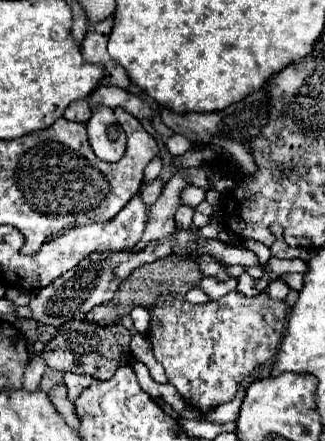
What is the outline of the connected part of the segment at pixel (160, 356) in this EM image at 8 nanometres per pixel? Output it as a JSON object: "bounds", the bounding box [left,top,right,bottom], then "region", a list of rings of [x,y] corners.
{"bounds":[150,293,286,413],"region":[[[228,293],[206,305],[192,305],[184,299],[162,299],[150,311],[150,341],[154,357],[166,369],[172,383],[186,403],[210,413],[222,403],[234,399],[238,383],[254,367],[272,359],[278,351],[286,319],[286,303],[274,301],[266,293],[252,299],[240,293]]]}

